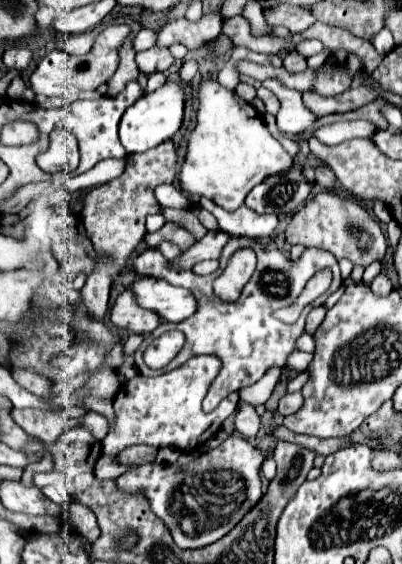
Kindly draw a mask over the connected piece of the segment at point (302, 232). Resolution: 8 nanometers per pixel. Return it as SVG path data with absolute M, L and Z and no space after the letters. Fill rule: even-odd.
M332 191L316 193L294 217L286 229L286 239L294 245L300 243L304 247L320 247L330 251L336 259L350 259L354 265L368 267L374 259L384 259L386 253L386 237L380 229L378 219L364 209L358 201L340 197Z

